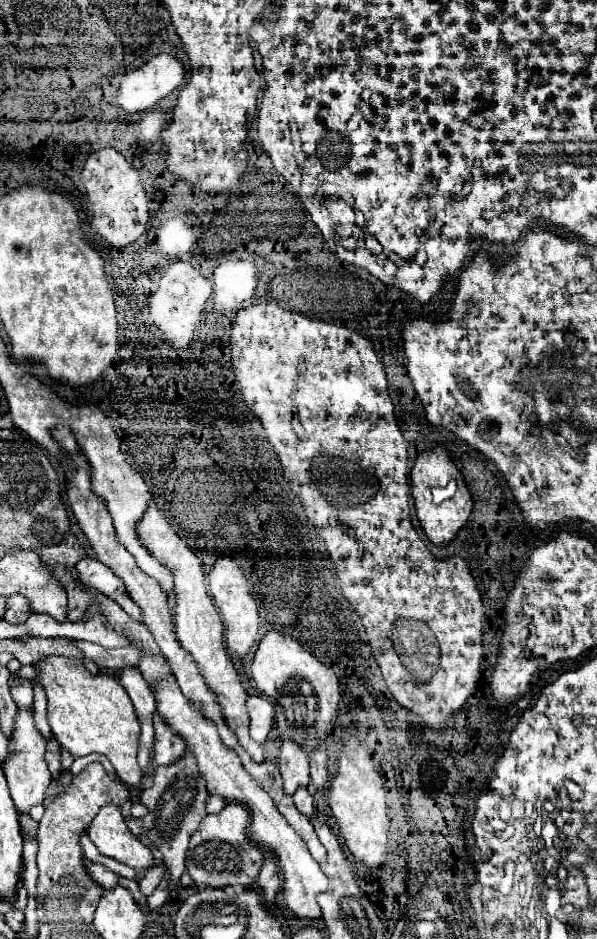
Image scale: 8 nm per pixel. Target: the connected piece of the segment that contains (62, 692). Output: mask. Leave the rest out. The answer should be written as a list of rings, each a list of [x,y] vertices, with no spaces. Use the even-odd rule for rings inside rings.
[[[56,656],[34,666],[38,668],[36,680],[44,686],[48,696],[48,724],[60,746],[68,748],[74,758],[88,756],[90,752],[104,754],[112,762],[118,778],[124,784],[138,788],[146,776],[136,760],[140,746],[140,722],[124,686],[120,686],[120,682],[112,676],[90,674],[82,660]]]

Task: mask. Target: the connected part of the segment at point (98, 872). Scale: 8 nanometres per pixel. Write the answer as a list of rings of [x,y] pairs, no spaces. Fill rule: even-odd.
[[[88,862],[88,864],[86,864],[86,868],[88,868],[90,876],[92,876],[92,878],[96,878],[96,880],[98,880],[98,884],[106,886],[108,890],[110,890],[112,886],[116,886],[116,884],[118,884],[118,874],[114,874],[114,872],[112,872],[112,870],[108,870],[106,866],[100,866],[100,864],[92,864],[92,862]]]

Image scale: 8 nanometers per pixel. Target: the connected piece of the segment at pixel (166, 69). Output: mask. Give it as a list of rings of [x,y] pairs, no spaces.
[[[158,54],[142,68],[128,70],[122,76],[118,106],[128,114],[144,112],[160,98],[166,98],[170,92],[180,88],[184,74],[184,64],[178,58],[170,54]]]

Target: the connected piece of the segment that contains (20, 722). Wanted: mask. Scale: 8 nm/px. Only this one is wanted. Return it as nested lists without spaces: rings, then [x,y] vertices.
[[[18,710],[16,714],[16,730],[12,730],[12,742],[8,746],[8,756],[6,762],[2,764],[4,774],[8,778],[8,788],[10,788],[10,796],[18,808],[18,812],[30,812],[30,808],[34,804],[42,804],[44,800],[44,792],[52,780],[52,774],[46,766],[44,754],[46,754],[46,740],[44,736],[38,732],[36,724],[34,724],[34,716],[32,710]]]

